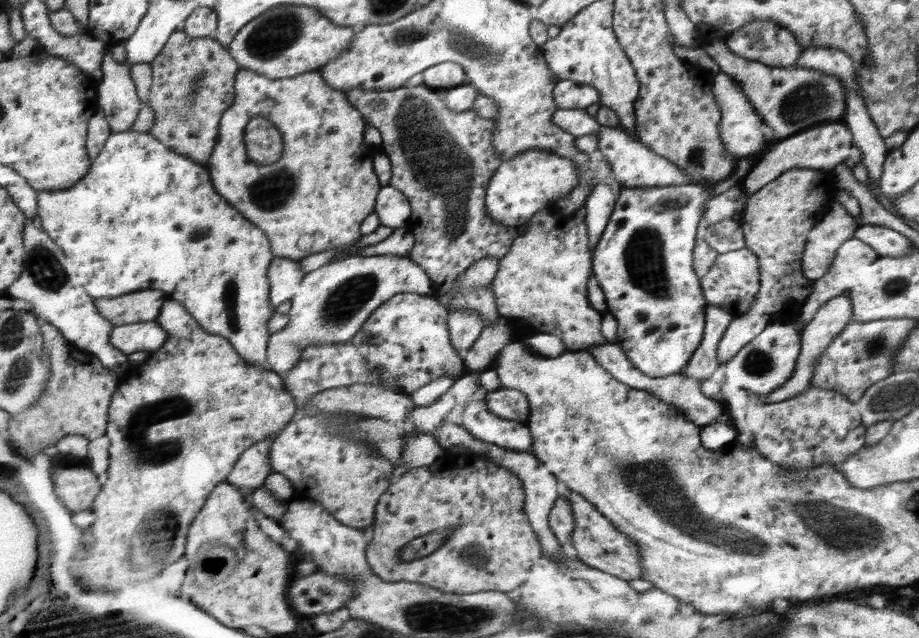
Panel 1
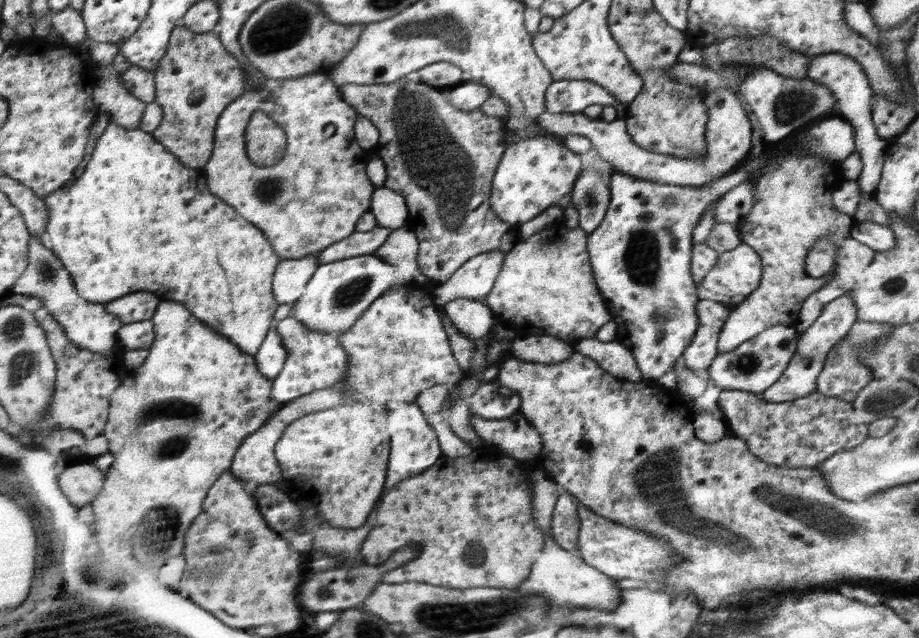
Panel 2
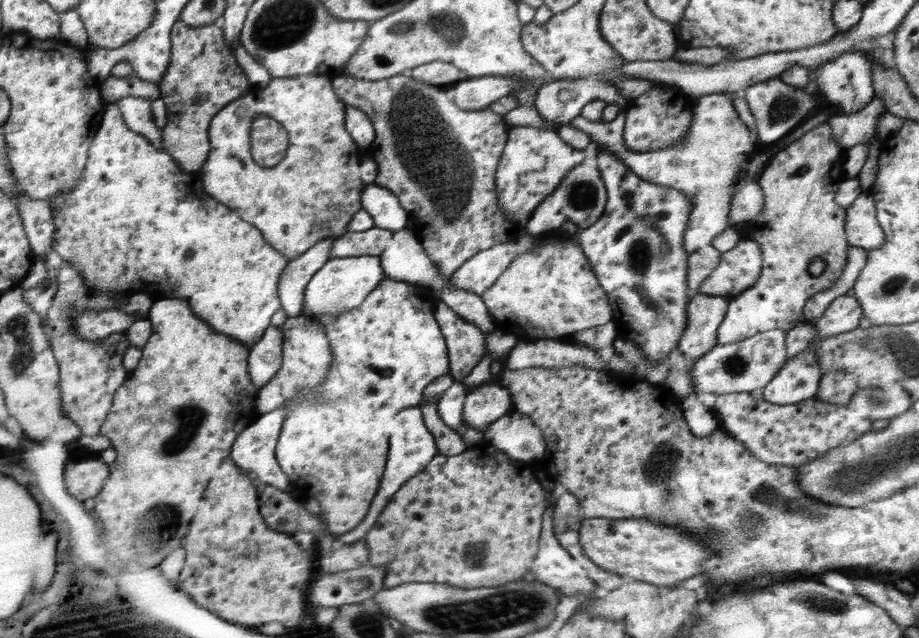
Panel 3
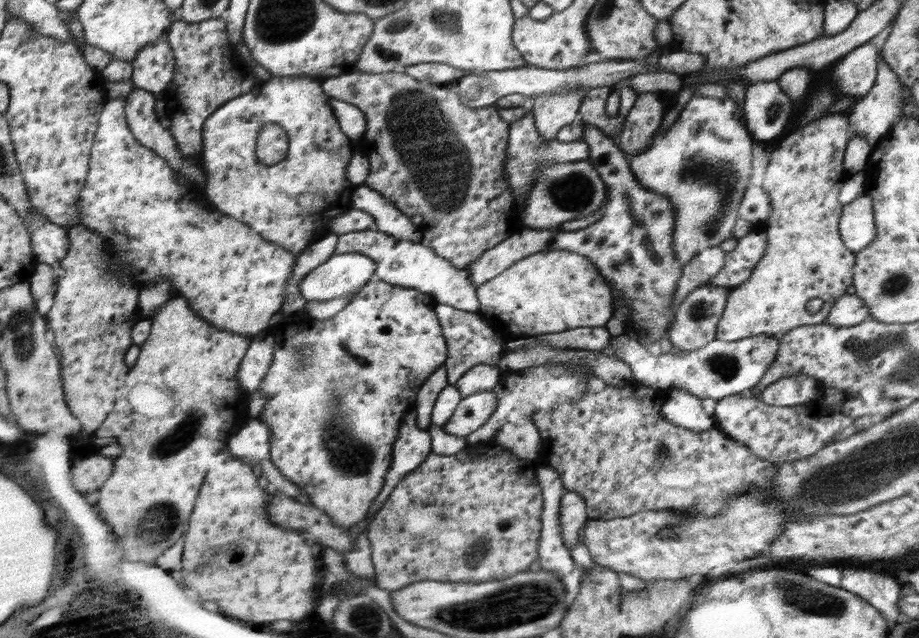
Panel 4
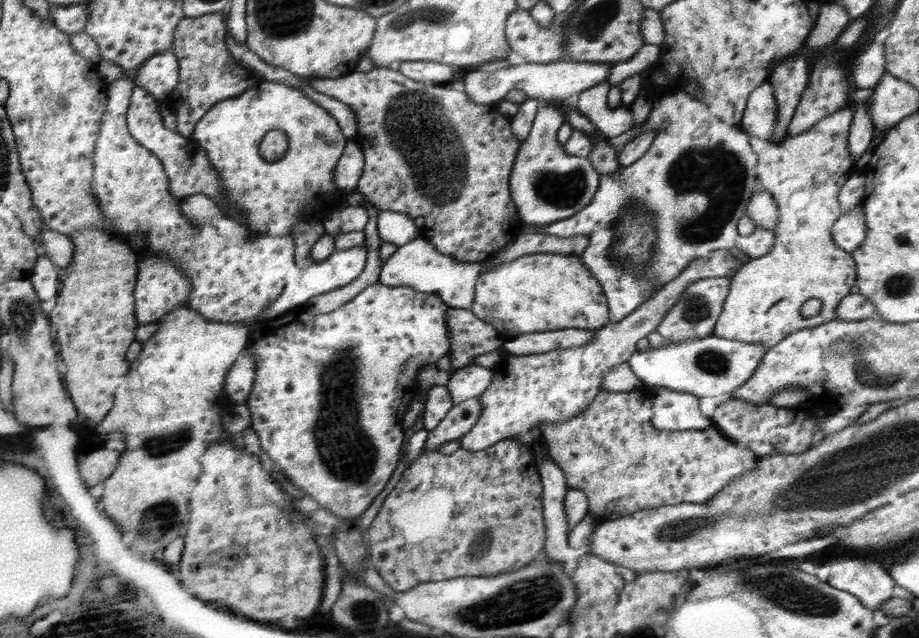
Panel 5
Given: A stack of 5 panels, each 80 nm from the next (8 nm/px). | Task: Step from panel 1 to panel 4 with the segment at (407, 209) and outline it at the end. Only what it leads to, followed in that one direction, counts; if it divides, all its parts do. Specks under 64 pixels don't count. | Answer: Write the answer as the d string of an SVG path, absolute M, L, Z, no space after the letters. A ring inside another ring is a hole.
M358 185L350 198L353 209L361 209L374 217L374 226L380 232L393 236L395 240L419 240L421 228L410 221L410 217L402 214L393 202L386 200L379 192Z

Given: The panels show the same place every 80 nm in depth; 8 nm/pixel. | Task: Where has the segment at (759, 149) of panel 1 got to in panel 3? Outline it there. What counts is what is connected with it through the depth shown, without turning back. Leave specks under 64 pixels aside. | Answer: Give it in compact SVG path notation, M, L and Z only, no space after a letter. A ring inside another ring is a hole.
M725 93L706 95L696 99L693 106L693 117L687 133L683 136L681 143L676 143L666 148L653 151L630 150L623 143L623 128L625 127L625 116L618 116L610 122L592 122L581 114L567 124L553 124L543 120L535 107L523 107L518 105L516 109L503 115L504 122L510 127L515 125L532 125L557 132L562 125L583 130L592 140L586 148L586 160L594 166L597 165L595 152L598 147L608 148L629 169L646 182L669 186L681 190L691 198L693 210L688 219L683 236L684 251L688 255L694 251L708 246L711 248L713 240L719 232L726 230L729 226L729 212L731 196L734 196L737 174L741 167L748 163L758 149L758 143L752 138L752 132L748 126L738 117L734 110L732 99Z

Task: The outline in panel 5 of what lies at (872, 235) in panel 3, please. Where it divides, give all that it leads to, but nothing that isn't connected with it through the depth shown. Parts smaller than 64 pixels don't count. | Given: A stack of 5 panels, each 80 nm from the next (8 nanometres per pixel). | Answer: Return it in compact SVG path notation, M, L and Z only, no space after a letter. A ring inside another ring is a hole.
M862 201L850 213L842 213L832 227L831 237L836 247L851 254L862 246L865 236L865 216Z

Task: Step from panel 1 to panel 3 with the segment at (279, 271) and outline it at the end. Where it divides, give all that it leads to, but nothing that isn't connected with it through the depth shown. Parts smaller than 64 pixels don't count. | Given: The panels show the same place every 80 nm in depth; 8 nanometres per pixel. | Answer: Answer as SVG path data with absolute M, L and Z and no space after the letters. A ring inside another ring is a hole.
M332 239L318 242L312 249L295 260L289 261L281 281L278 282L278 294L281 299L281 307L289 318L302 314L303 298L306 285L312 276L330 259Z

